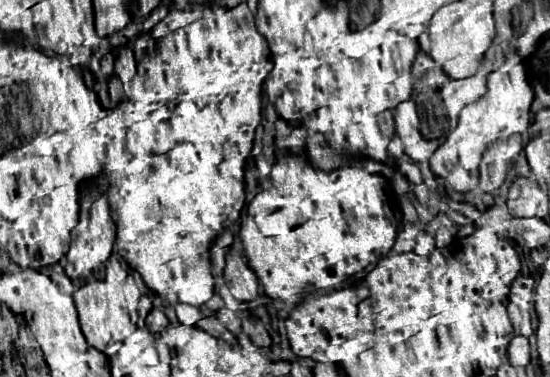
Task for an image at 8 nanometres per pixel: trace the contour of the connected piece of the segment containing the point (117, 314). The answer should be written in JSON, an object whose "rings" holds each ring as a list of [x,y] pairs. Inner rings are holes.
{"rings":[[[105,280],[87,282],[73,294],[73,298],[77,304],[83,336],[91,346],[95,346],[97,350],[103,350],[109,342],[121,338],[121,332],[129,324],[129,312],[127,312],[125,296],[123,296],[119,284],[109,284]]]}

